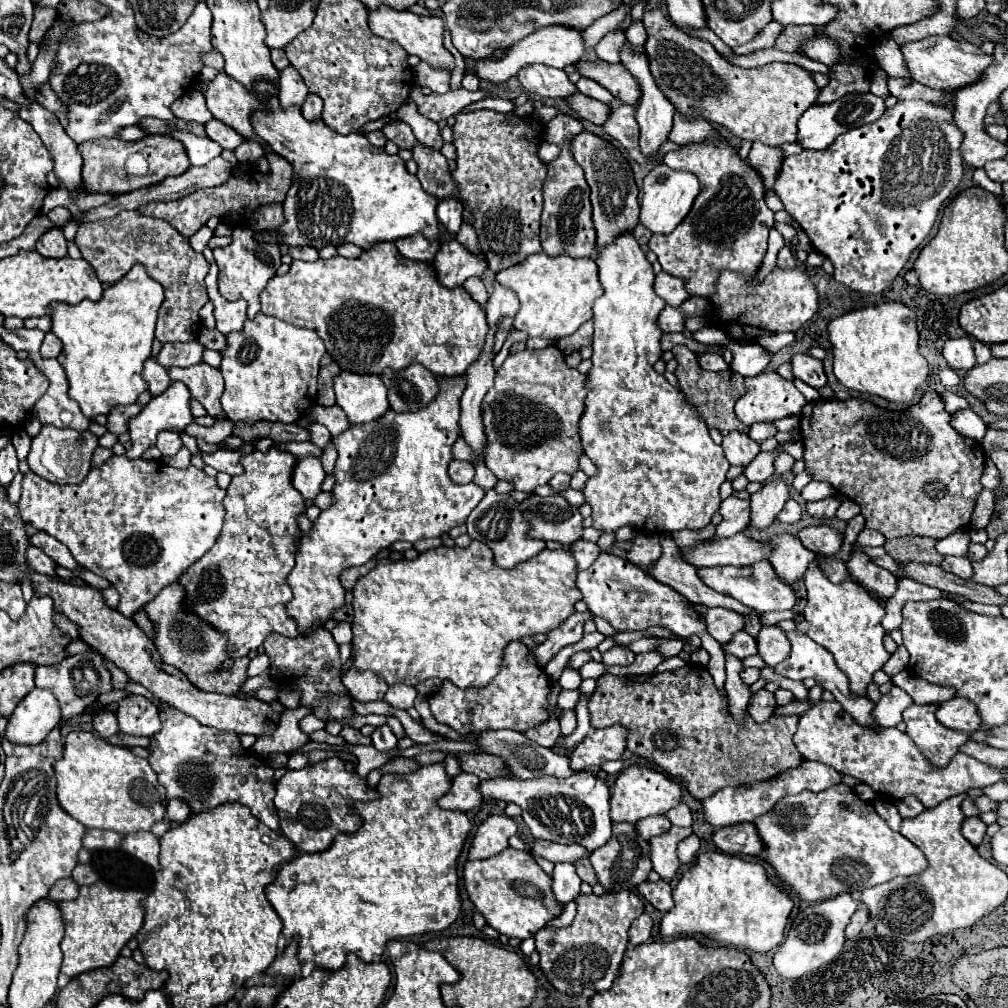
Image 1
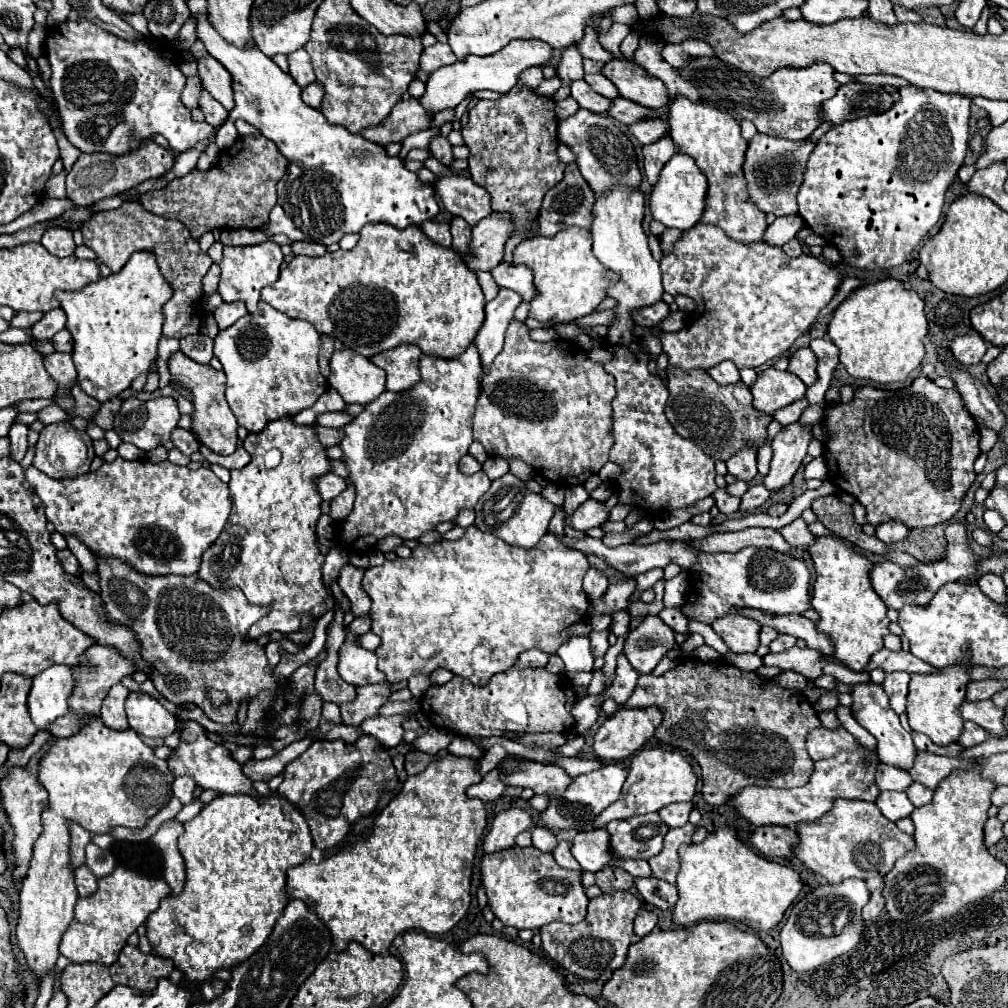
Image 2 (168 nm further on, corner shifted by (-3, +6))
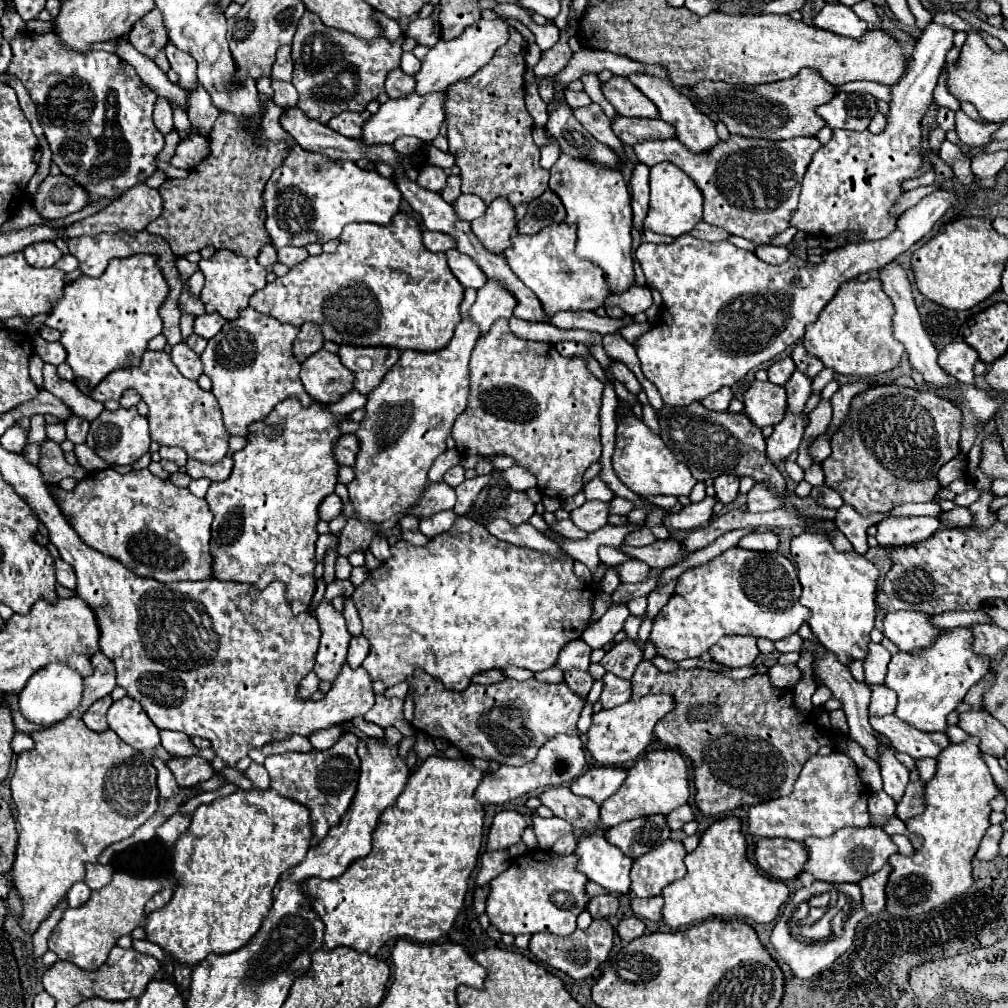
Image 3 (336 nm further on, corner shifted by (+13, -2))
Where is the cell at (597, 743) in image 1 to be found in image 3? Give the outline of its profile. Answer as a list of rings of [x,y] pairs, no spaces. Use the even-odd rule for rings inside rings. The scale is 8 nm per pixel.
[[[650,694],[642,698],[632,698],[630,702],[616,706],[612,710],[600,710],[592,716],[592,726],[586,732],[586,748],[592,758],[602,766],[618,766],[628,760],[634,760],[652,740],[654,724],[674,708],[672,696],[668,694]]]

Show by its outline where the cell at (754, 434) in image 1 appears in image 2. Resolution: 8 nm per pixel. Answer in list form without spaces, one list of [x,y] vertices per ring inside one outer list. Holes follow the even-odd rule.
[[[802,398],[802,400],[796,400],[792,406],[784,406],[780,408],[776,414],[774,414],[774,420],[778,420],[782,426],[788,426],[792,422],[798,422],[798,418],[802,416],[804,408],[808,406],[808,400]]]

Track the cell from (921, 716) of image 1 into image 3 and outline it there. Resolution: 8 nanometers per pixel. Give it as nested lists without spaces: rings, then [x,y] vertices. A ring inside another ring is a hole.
[[[952,628],[918,654],[898,652],[888,664],[886,686],[898,694],[894,714],[908,726],[922,732],[944,732],[946,716],[956,710],[966,692],[990,670],[990,660],[976,656],[972,650],[972,632],[968,628]]]

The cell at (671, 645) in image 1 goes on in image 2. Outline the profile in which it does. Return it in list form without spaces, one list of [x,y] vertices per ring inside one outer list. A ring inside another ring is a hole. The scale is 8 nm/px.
[[[646,616],[626,638],[622,654],[640,674],[650,674],[662,656],[676,646],[674,632],[658,616]]]

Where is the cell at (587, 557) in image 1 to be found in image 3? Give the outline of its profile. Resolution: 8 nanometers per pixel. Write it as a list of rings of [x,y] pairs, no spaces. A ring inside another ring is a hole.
[[[644,526],[644,528],[640,528],[640,530],[634,530],[634,532],[630,532],[626,538],[624,538],[624,542],[622,542],[622,546],[630,546],[630,548],[640,548],[640,546],[646,546],[646,544],[650,544],[650,542],[656,542],[656,538],[654,538],[654,534]]]

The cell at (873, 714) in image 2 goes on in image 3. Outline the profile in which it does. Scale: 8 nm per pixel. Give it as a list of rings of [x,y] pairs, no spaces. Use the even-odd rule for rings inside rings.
[[[880,746],[878,750],[878,766],[884,782],[884,792],[892,796],[894,800],[900,800],[904,794],[904,788],[908,784],[908,768],[896,760],[894,750],[890,746]]]

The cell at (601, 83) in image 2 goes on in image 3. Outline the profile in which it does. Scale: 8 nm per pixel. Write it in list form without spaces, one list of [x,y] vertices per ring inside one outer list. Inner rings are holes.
[[[566,90],[566,104],[570,108],[580,108],[580,106],[588,106],[592,100],[588,98],[586,92],[572,92],[572,90]]]

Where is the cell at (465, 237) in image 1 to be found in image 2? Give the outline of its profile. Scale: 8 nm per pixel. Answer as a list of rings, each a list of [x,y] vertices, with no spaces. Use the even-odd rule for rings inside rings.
[[[440,176],[434,184],[434,190],[442,198],[446,210],[464,218],[470,226],[476,226],[476,222],[492,212],[490,194],[470,178]]]

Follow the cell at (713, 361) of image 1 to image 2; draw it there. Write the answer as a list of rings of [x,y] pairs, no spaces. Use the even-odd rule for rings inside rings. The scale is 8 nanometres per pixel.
[[[720,362],[720,366],[714,366],[708,374],[720,386],[730,386],[730,384],[736,384],[740,380],[740,372],[736,370],[736,366],[732,366],[732,362]]]

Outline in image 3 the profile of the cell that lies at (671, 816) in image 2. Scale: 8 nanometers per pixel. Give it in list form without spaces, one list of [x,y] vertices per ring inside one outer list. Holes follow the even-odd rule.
[[[684,804],[684,806],[676,808],[676,810],[672,810],[670,814],[666,814],[666,822],[668,822],[670,830],[680,830],[692,818],[694,818],[694,812],[692,812],[692,808],[688,804]]]

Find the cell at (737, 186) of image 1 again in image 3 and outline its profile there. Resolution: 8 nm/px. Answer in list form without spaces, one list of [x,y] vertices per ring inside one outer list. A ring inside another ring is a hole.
[[[632,74],[632,76],[628,76],[628,80],[636,88],[640,88],[640,92],[646,94],[656,104],[656,108],[660,112],[660,118],[664,122],[668,122],[670,126],[674,126],[676,140],[680,140],[684,146],[688,146],[688,150],[692,150],[692,152],[706,152],[706,150],[712,150],[720,142],[720,138],[716,134],[716,128],[714,128],[714,122],[708,116],[700,114],[686,96],[676,92],[672,88],[672,82],[666,82],[666,80],[660,80],[656,76],[648,76],[648,74]]]

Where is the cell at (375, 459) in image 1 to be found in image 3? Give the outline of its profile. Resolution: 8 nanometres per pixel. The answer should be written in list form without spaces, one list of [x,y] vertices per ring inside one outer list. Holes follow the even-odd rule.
[[[462,320],[444,350],[404,350],[382,384],[368,396],[366,414],[356,432],[360,450],[354,464],[356,476],[348,484],[348,494],[356,518],[372,530],[386,520],[400,522],[406,516],[424,520],[454,508],[456,490],[446,482],[430,482],[428,470],[446,452],[446,438],[452,434],[454,420],[466,408],[468,362],[478,338],[478,328],[470,320]]]

